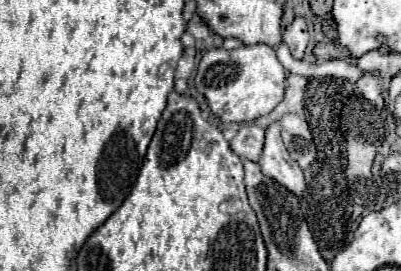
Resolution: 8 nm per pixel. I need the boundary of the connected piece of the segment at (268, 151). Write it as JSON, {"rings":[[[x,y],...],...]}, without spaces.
{"rings":[[[273,122],[265,132],[265,148],[259,160],[259,166],[265,176],[279,182],[285,190],[295,194],[299,200],[305,194],[305,174],[299,164],[289,156],[283,140],[279,136],[279,122]]]}

